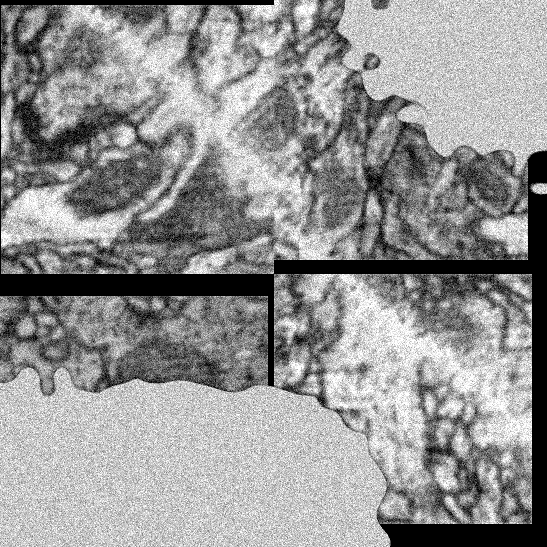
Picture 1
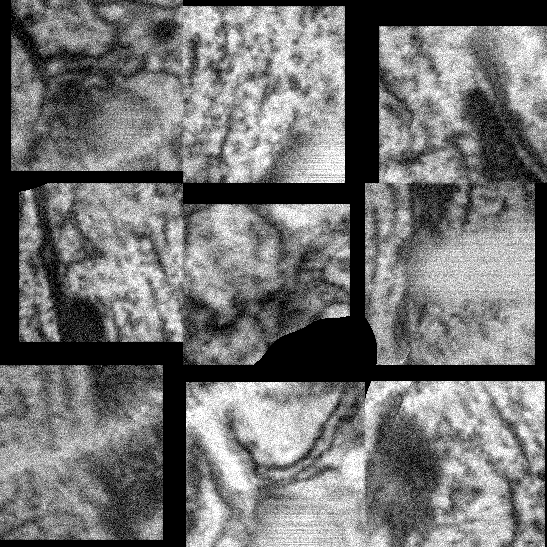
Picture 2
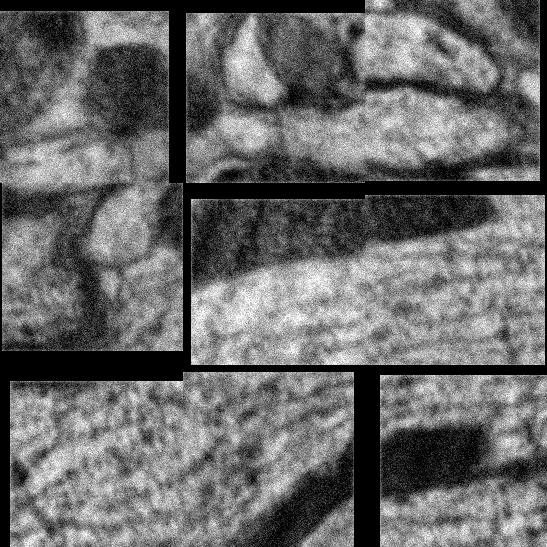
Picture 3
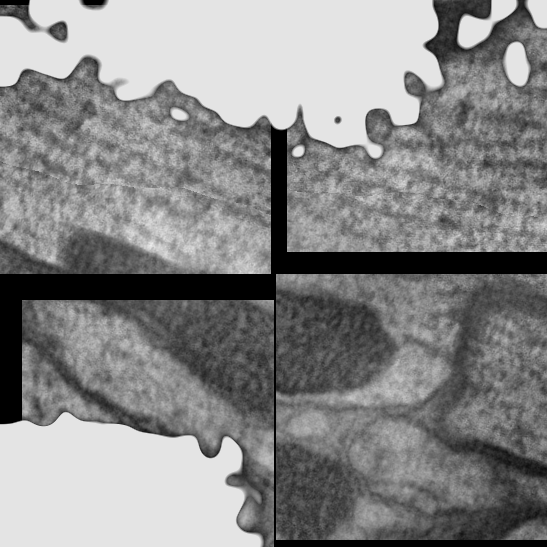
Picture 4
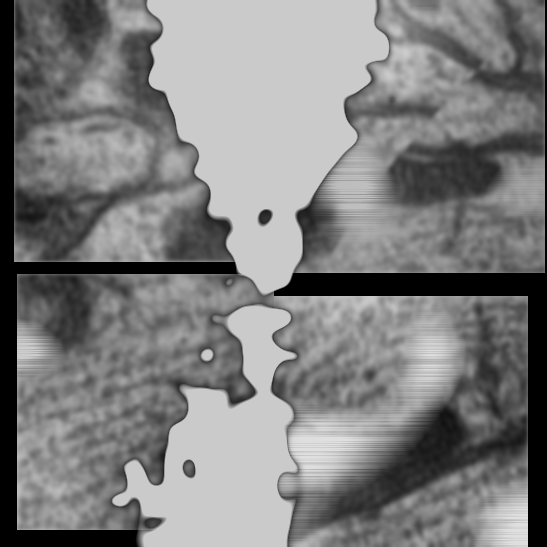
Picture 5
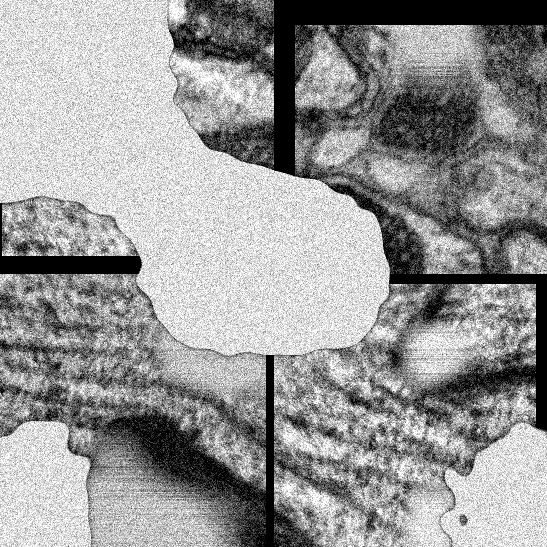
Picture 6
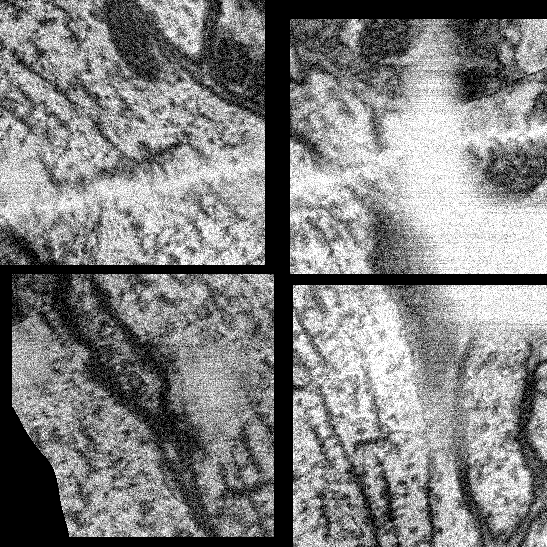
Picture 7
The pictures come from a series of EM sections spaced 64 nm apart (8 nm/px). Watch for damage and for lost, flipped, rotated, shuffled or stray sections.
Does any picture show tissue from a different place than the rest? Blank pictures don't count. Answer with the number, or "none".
1

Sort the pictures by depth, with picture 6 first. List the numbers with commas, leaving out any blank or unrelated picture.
6, 4, 3, 5, 2, 7

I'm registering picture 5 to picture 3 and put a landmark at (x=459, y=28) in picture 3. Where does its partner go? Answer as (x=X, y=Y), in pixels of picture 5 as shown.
(x=458, y=52)

